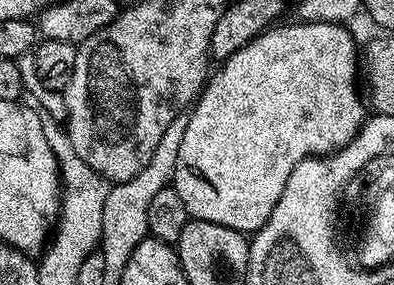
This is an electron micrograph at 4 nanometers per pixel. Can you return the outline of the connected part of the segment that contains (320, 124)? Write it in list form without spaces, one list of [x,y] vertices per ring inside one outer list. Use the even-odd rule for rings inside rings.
[[[311,21],[297,23],[298,25],[280,24],[282,23],[266,28],[257,37],[253,37],[247,45],[240,47],[221,62],[215,73],[213,70],[209,74],[202,92],[198,94],[186,117],[186,130],[184,139],[180,139],[180,155],[176,159],[176,171],[172,182],[172,187],[180,195],[180,199],[184,199],[184,207],[190,212],[191,218],[208,223],[220,223],[224,227],[232,227],[247,235],[257,233],[264,227],[264,223],[268,223],[280,199],[280,191],[284,191],[284,183],[288,183],[288,175],[292,175],[292,171],[299,163],[309,157],[333,153],[334,150],[342,148],[355,137],[364,124],[364,116],[362,117],[364,101],[360,96],[360,45],[354,42],[353,35],[346,30],[349,28],[336,21]]]

